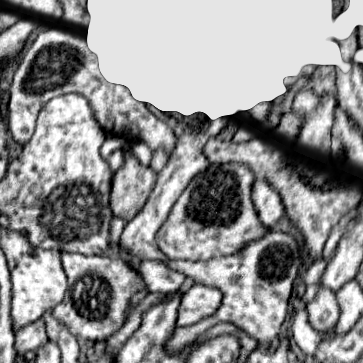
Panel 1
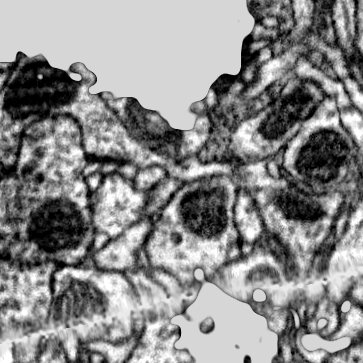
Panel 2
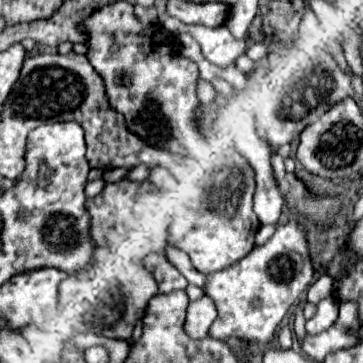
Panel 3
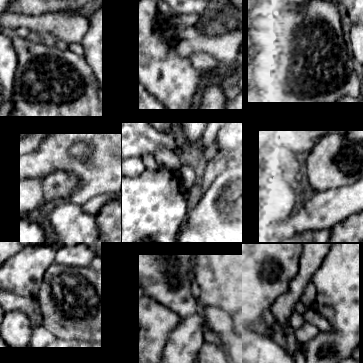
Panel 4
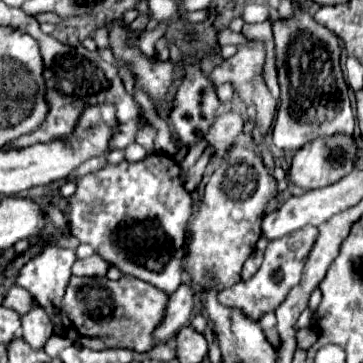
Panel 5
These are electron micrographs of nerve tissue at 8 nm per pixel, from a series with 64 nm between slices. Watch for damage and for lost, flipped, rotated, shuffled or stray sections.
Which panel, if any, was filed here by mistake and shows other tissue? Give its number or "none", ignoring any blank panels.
none

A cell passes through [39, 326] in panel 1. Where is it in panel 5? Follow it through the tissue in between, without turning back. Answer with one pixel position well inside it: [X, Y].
[6, 324]

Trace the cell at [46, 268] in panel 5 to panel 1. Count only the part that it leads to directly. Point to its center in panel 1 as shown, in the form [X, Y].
[39, 283]

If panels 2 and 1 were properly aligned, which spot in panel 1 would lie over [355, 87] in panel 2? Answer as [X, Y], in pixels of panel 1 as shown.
[352, 109]

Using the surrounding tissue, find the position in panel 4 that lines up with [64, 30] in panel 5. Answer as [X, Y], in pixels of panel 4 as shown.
[43, 33]

